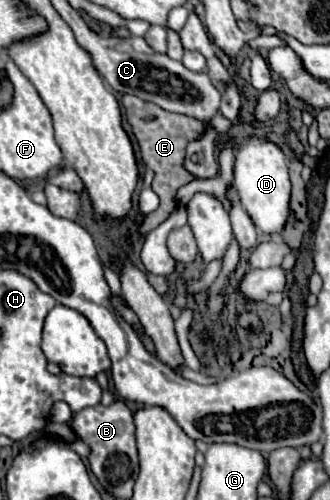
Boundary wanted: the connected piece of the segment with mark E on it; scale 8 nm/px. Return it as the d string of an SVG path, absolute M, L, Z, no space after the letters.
M123 96L123 106L127 112L127 120L137 136L137 142L141 146L141 154L143 154L143 164L151 170L155 170L155 180L153 180L153 190L159 194L161 198L161 206L159 210L151 212L149 216L145 216L143 224L141 224L141 232L149 232L153 228L157 228L173 210L175 210L175 192L179 186L187 184L189 180L193 180L195 176L189 174L183 168L183 160L185 160L185 146L191 140L197 140L205 130L207 124L199 122L195 118L183 116L183 114L173 114L173 112L165 112L163 108L157 108L157 104L153 102L145 102L137 96Z

